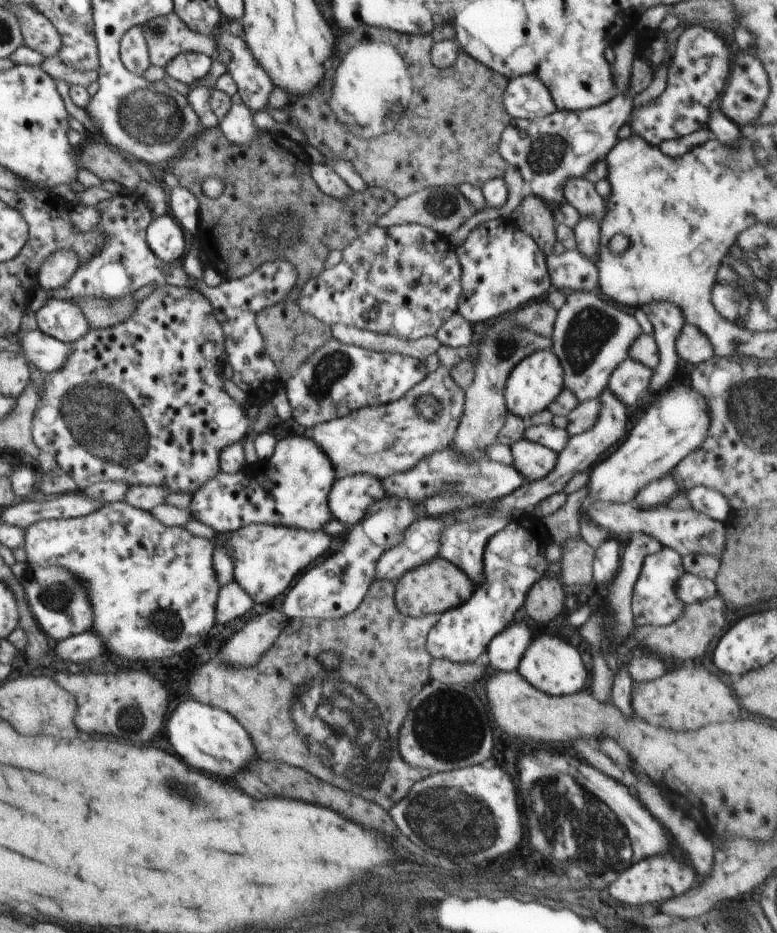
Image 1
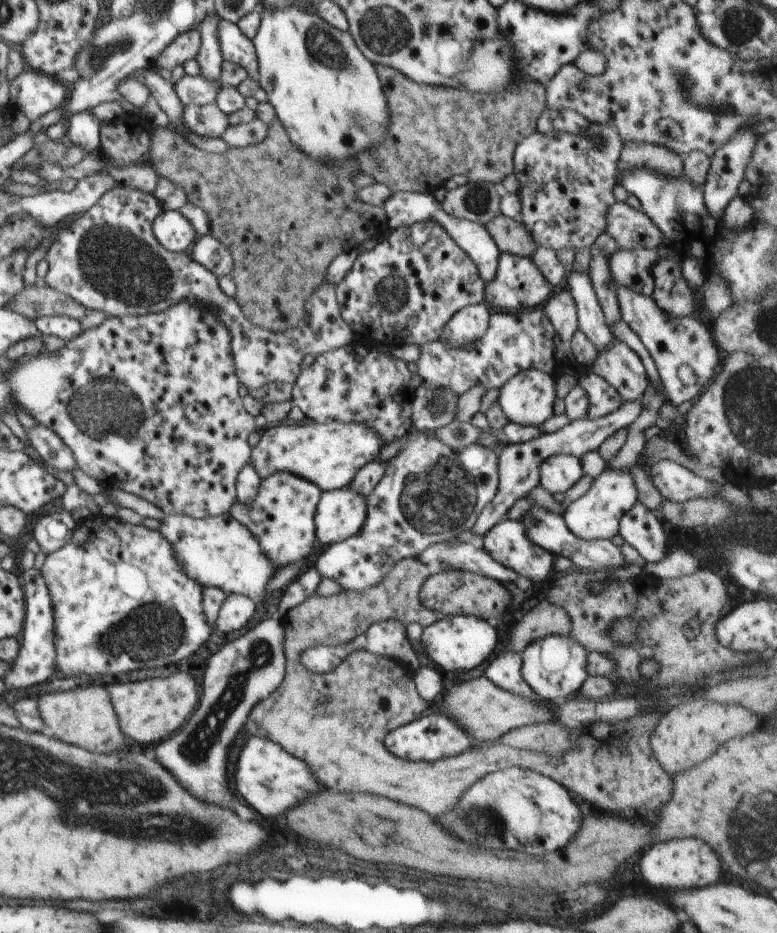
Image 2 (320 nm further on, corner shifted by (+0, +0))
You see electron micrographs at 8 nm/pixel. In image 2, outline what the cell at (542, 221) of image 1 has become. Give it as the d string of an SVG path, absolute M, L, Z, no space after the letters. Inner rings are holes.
M504 214L486 223L485 227L502 253L530 258L538 247L521 222Z

